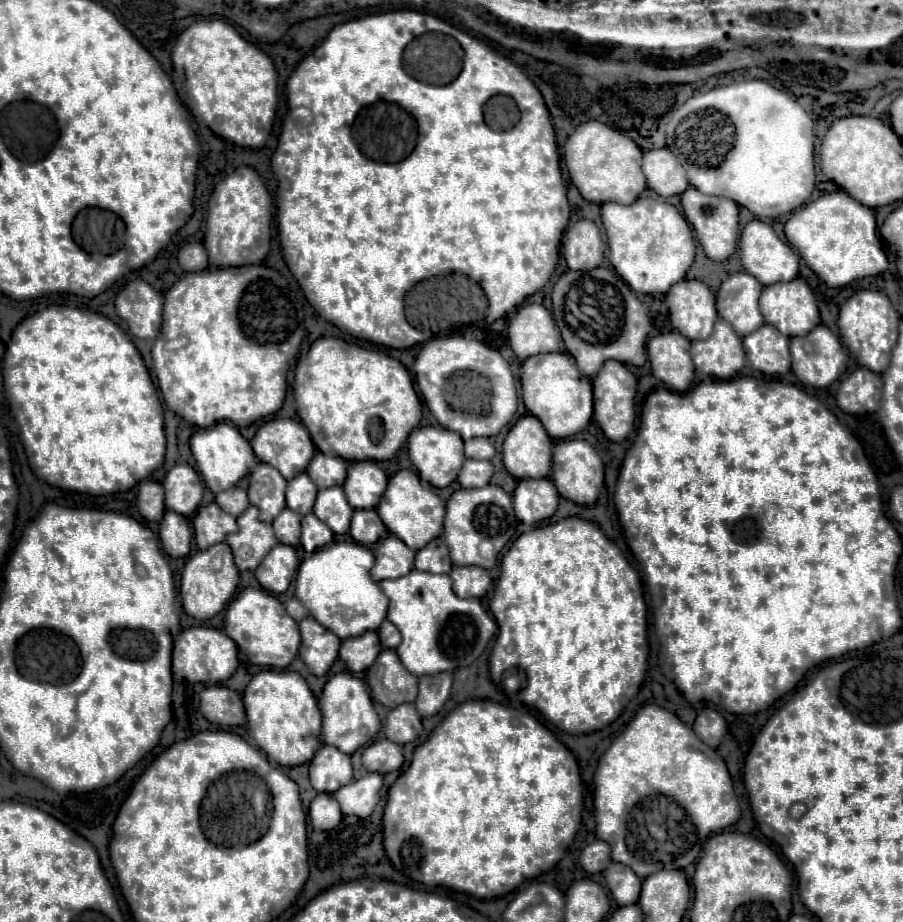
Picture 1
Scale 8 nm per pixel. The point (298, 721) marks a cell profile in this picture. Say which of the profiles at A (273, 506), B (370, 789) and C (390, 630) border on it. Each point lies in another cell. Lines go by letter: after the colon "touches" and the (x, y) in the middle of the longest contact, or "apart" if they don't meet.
A: apart
B: apart
C: apart

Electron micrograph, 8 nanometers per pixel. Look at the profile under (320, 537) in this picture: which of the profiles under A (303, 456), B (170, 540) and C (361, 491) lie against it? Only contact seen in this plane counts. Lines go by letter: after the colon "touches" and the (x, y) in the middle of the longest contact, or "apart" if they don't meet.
A: apart
B: apart
C: apart

